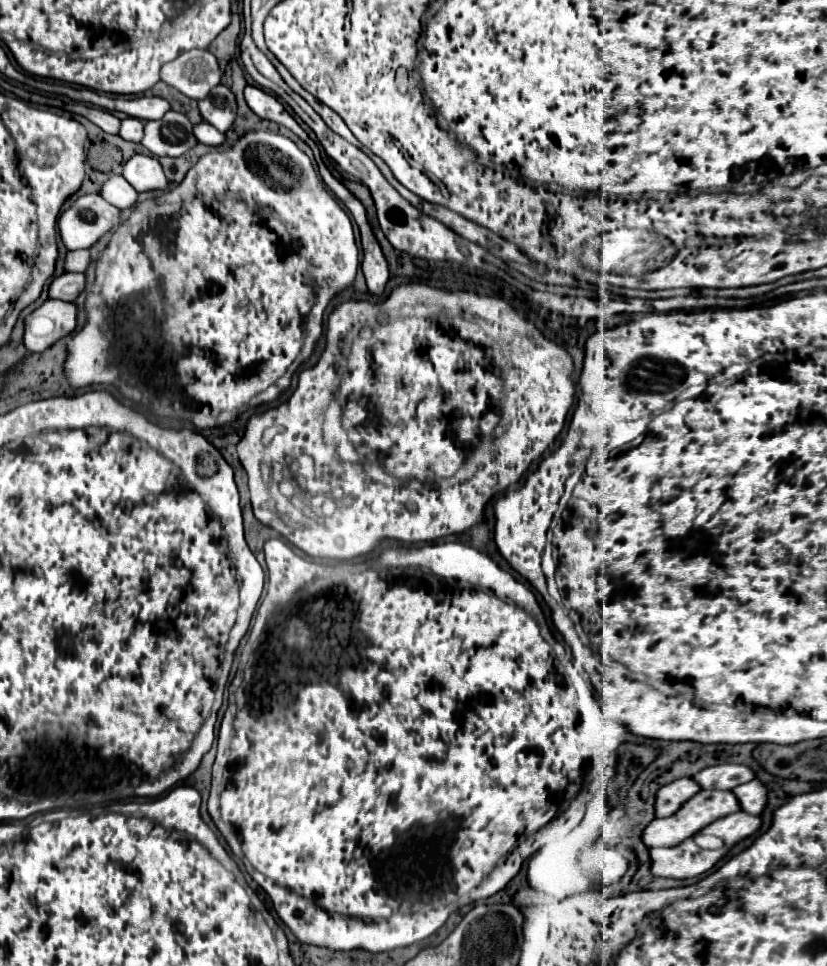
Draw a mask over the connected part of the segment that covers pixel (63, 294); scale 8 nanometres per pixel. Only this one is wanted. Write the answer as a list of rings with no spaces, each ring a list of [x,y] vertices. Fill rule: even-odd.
[[[61,274],[59,278],[55,278],[49,286],[49,298],[57,298],[57,300],[69,300],[73,302],[79,292],[85,288],[85,276],[83,274]]]

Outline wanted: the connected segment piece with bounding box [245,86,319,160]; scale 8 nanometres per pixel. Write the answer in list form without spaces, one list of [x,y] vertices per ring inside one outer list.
[[[245,86],[245,100],[247,100],[249,108],[251,108],[259,118],[277,122],[279,126],[285,126],[285,128],[289,128],[291,132],[295,132],[295,134],[313,150],[315,158],[319,160],[319,148],[317,148],[317,144],[309,138],[309,134],[295,122],[295,118],[281,106],[281,102],[279,102],[275,96],[263,92],[263,90],[257,88],[257,86]]]

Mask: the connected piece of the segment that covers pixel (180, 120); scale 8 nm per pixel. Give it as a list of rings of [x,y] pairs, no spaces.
[[[169,110],[163,118],[147,122],[141,144],[159,156],[181,156],[197,144],[197,138],[191,132],[193,124],[187,116]]]

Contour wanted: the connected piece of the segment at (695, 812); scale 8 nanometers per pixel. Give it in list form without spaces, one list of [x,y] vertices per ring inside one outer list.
[[[699,790],[693,798],[689,798],[675,814],[667,816],[667,818],[655,818],[645,830],[643,830],[643,844],[647,848],[653,846],[677,846],[679,842],[683,842],[685,838],[697,834],[699,830],[703,830],[707,824],[729,816],[733,812],[739,810],[739,802],[733,796],[733,792],[721,792],[721,790]]]

